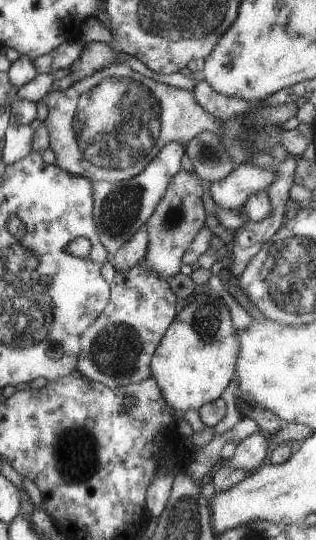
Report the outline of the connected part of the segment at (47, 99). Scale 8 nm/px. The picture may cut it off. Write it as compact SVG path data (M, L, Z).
M124 63L108 65L75 81L65 90L50 90L40 100L47 107L47 116L42 124L49 135L49 148L55 155L55 165L70 174L84 176L92 183L126 181L140 173L169 141L177 141L184 146L196 134L206 130L216 134L223 126L222 121L196 103L192 90L174 89L174 86L156 82L133 72Z

